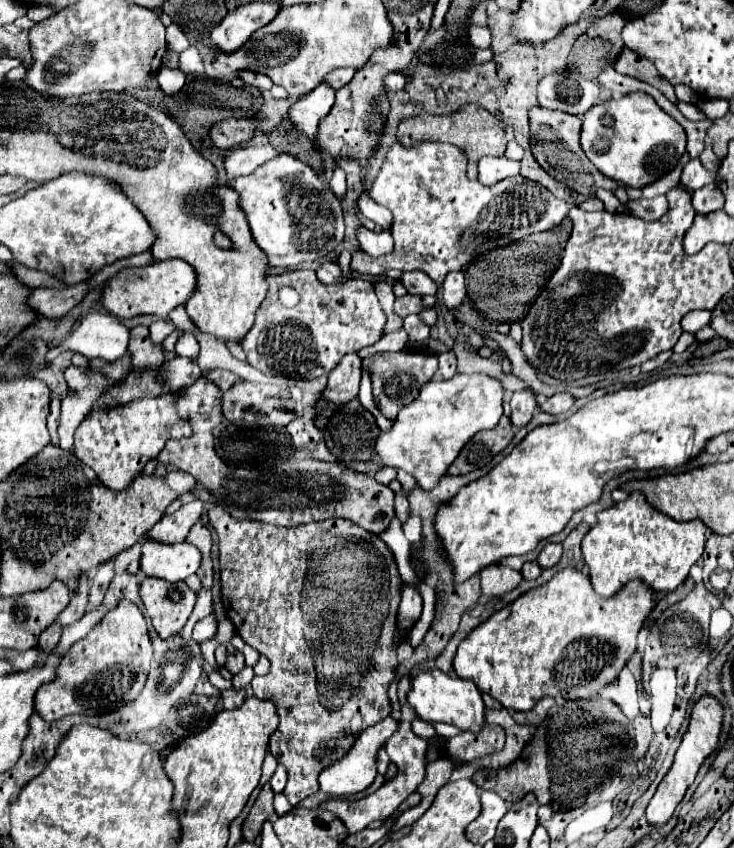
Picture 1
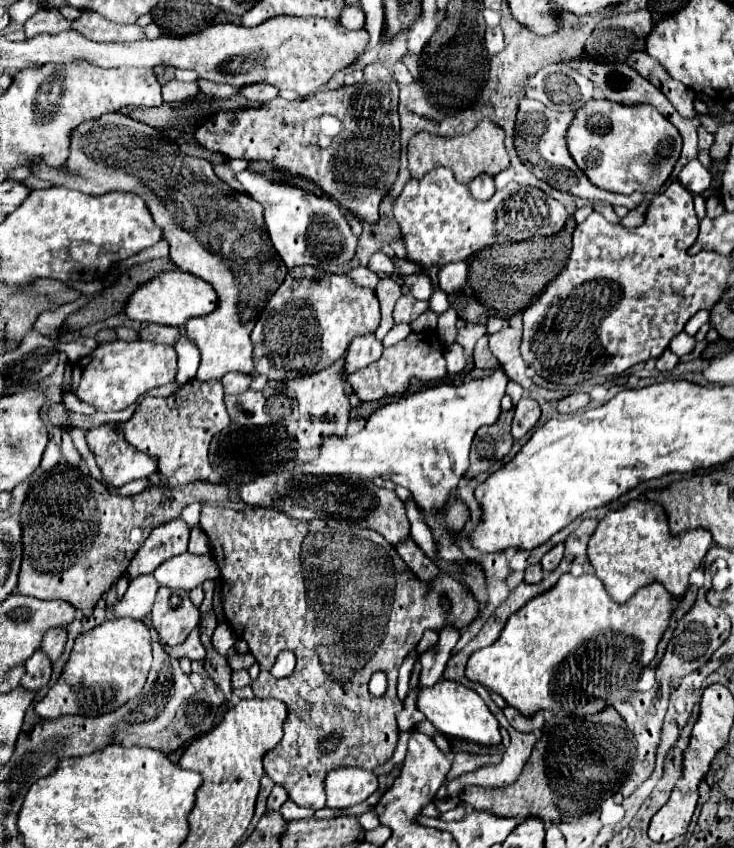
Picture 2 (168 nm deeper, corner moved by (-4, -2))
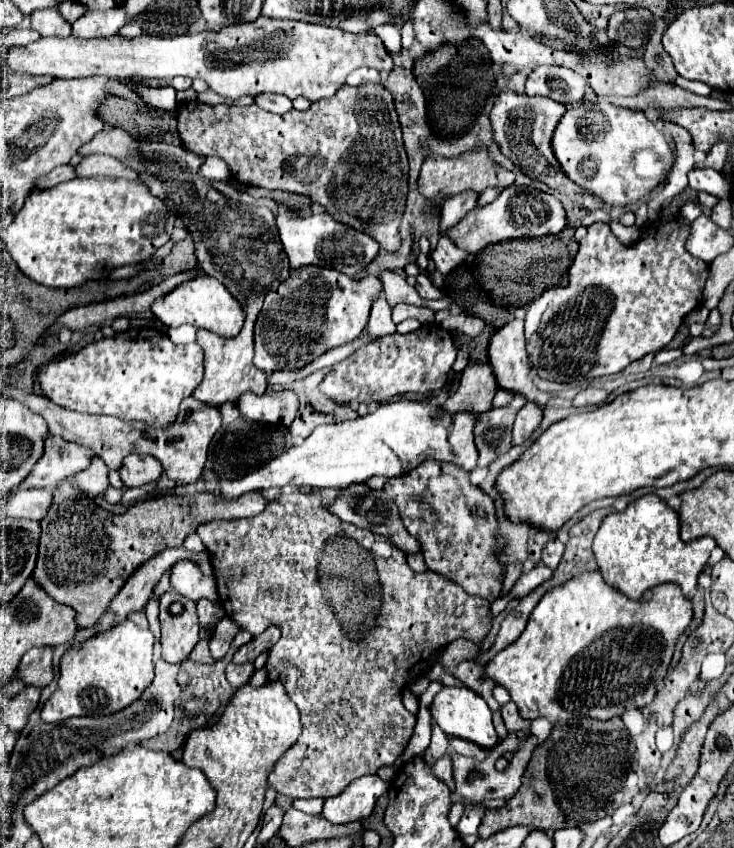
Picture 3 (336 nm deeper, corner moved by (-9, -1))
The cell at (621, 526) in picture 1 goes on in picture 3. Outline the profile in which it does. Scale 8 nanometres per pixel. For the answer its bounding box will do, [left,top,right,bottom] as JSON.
[593,494,715,600]

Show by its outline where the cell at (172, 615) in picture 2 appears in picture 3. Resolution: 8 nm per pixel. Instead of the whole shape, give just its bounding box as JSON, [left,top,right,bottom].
[161,590,199,664]

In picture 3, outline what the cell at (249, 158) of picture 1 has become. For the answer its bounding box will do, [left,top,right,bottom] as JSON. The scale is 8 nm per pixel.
[199,158,231,180]

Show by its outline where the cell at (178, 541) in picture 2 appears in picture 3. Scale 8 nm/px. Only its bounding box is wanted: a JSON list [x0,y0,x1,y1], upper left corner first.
[109,548,213,626]

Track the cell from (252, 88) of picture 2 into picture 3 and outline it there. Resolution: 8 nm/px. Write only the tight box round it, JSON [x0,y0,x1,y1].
[255,94,293,114]

